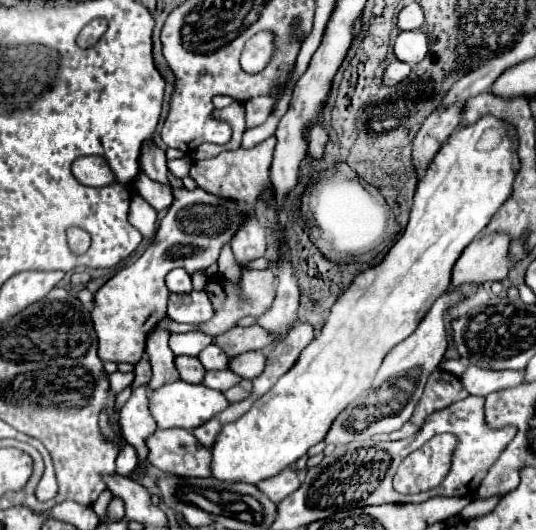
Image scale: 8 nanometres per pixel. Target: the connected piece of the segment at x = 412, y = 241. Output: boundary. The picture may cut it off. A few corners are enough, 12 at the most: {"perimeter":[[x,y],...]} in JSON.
{"perimeter":[[516,128],[448,136],[402,238],[210,450],[258,484],[324,440],[510,198]]}

